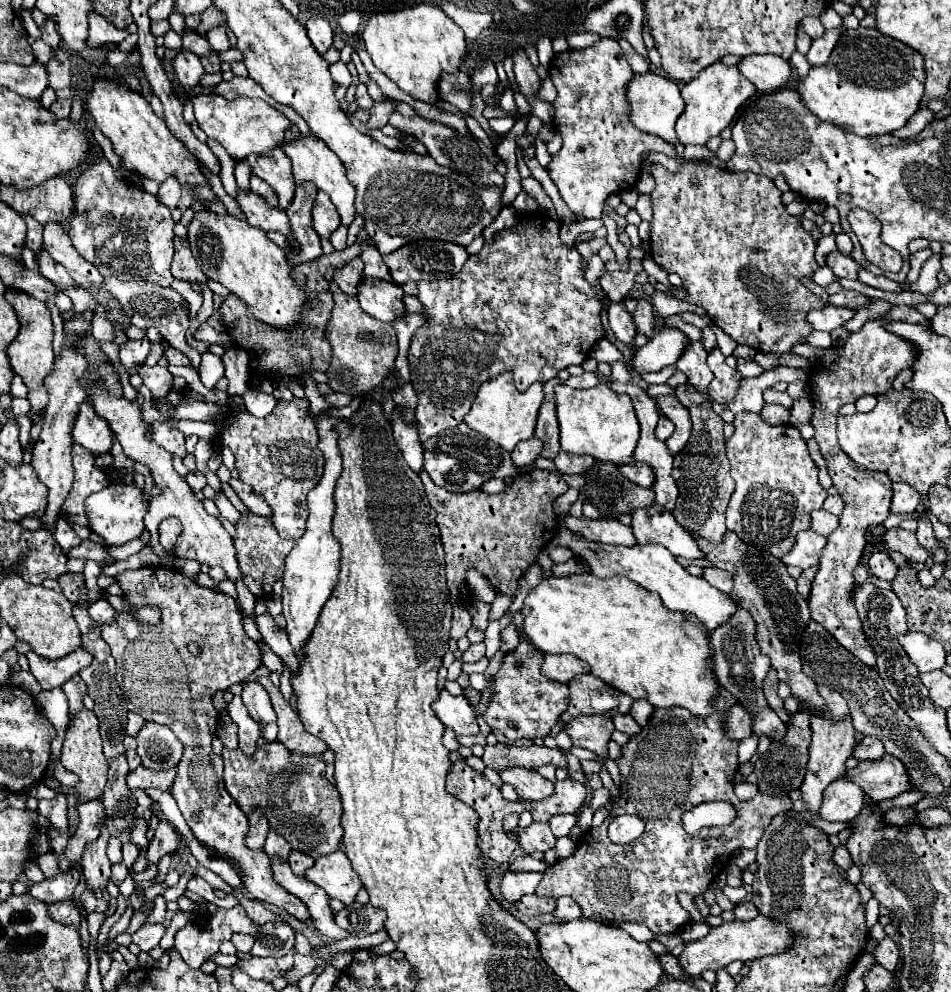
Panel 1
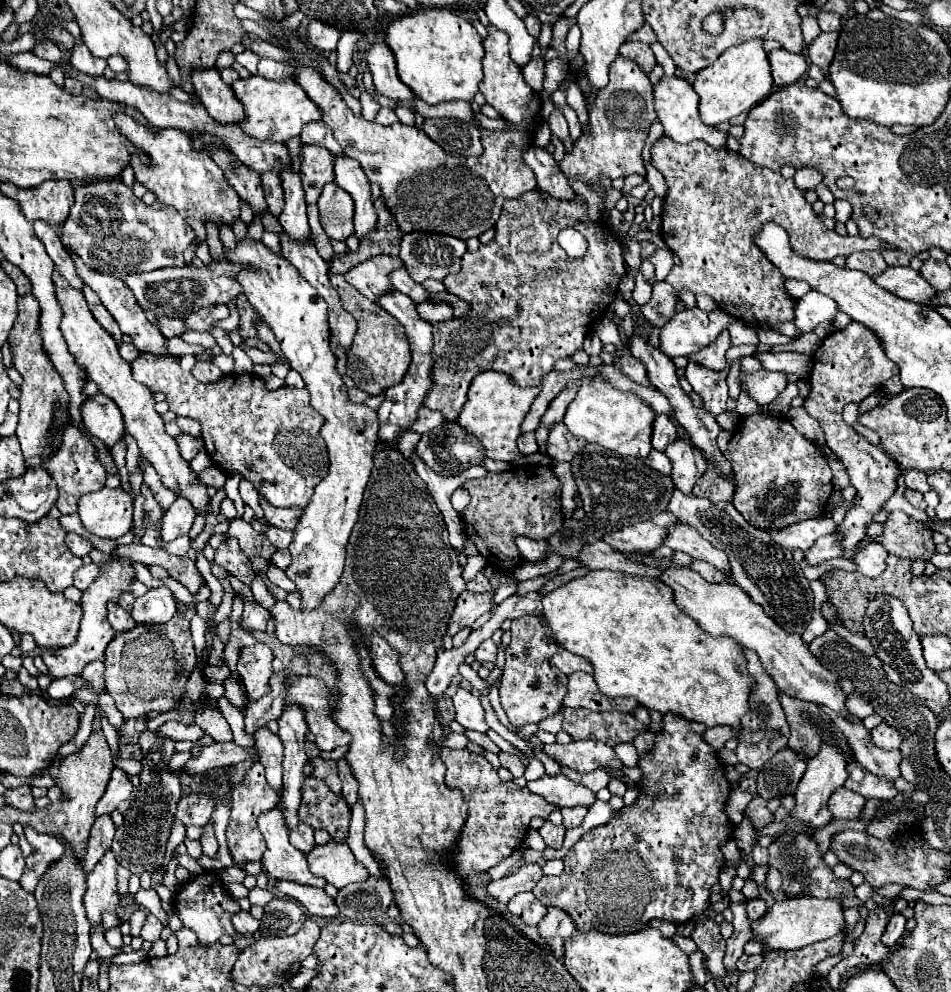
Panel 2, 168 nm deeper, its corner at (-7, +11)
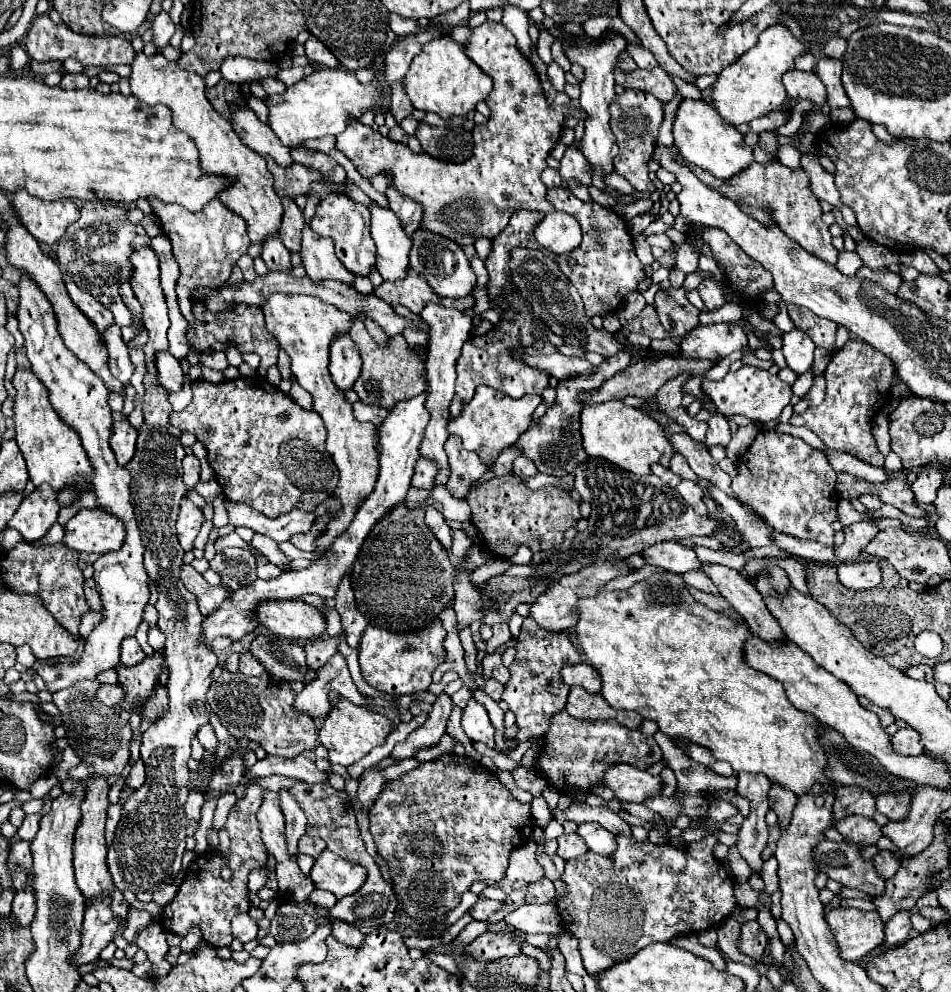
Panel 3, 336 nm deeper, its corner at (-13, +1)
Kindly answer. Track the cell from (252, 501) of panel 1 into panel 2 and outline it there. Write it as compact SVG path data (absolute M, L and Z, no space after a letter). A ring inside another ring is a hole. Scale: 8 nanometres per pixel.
M260 499L260 505L264 509L266 521L272 523L274 527L278 527L278 529L284 529L284 531L292 531L298 525L300 517L302 517L302 509L300 507L278 509L278 507L272 507L266 499Z

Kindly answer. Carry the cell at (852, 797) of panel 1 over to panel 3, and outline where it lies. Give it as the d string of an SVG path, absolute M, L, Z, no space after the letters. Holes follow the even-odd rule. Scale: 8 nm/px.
M848 815L836 823L836 829L850 841L850 843L864 843L874 845L882 837L882 829L874 819L866 819L860 815Z

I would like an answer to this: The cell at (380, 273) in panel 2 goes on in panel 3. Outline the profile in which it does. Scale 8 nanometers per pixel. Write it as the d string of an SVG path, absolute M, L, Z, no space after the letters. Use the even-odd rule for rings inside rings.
M408 269L404 279L398 279L394 283L384 281L380 287L376 287L372 291L372 295L386 301L388 305L404 305L412 313L420 313L422 305L426 305L428 301L438 303L438 299L440 299L434 291L430 291L428 283L412 269Z

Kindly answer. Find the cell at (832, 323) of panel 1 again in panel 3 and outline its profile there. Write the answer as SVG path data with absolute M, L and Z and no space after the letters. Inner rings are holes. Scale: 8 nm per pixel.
M794 327L790 333L782 335L782 353L786 357L788 367L798 375L810 369L814 359L814 349L816 349L814 341L800 327Z

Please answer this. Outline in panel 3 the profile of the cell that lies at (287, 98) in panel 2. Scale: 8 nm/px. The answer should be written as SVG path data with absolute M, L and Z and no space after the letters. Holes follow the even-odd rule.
M322 69L288 87L282 95L268 95L264 103L268 107L270 129L286 147L296 149L308 139L342 133L348 117L358 119L362 111L372 109L382 99L382 95L384 89L376 81L362 85L356 81L354 73L346 69Z

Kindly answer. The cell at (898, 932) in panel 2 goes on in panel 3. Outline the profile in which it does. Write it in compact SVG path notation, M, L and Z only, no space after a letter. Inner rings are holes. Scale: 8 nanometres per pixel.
M900 911L884 927L884 935L886 935L884 945L886 947L898 947L898 945L906 943L908 937L910 937L910 929L912 929L910 913L908 911Z

